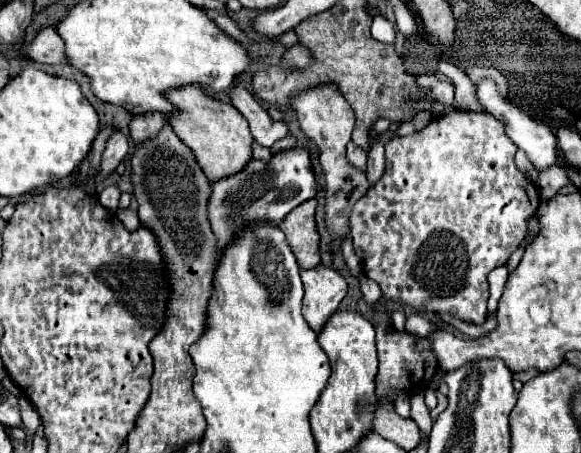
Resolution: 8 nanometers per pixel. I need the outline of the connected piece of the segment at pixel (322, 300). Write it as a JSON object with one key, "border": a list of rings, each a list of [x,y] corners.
{"border":[[[325,265],[303,269],[301,281],[305,287],[303,317],[315,333],[321,333],[329,317],[339,309],[347,293],[347,283],[337,271]]]}

